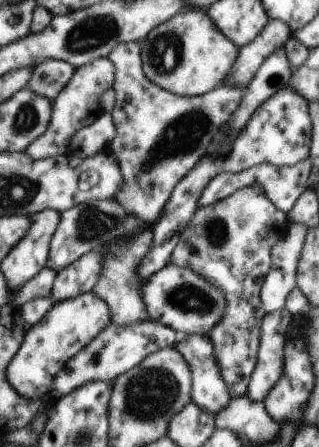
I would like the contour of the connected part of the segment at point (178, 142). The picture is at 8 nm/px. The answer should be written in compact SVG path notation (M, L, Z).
M140 42L122 43L108 55L115 63L115 106L112 110L113 123L117 133L108 152L113 154L118 167L122 170L123 184L113 201L117 201L127 213L135 215L144 226L150 226L162 217L167 202L173 197L177 185L198 165L210 151L210 145L218 138L222 127L242 102L244 91L231 85L219 85L214 90L200 96L178 96L165 91L147 79L143 71L142 47Z

